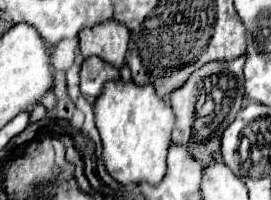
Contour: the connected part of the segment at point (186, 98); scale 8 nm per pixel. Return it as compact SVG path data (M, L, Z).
M204 67L196 71L186 81L184 87L180 87L178 91L174 91L174 95L170 95L172 109L176 113L176 129L172 135L172 143L184 145L186 149L190 149L190 153L198 159L200 165L208 165L214 161L212 157L208 157L208 149L204 151L204 147L198 147L192 141L192 125L196 119L196 101L198 101L198 83L202 83L210 75L212 75L212 67Z

